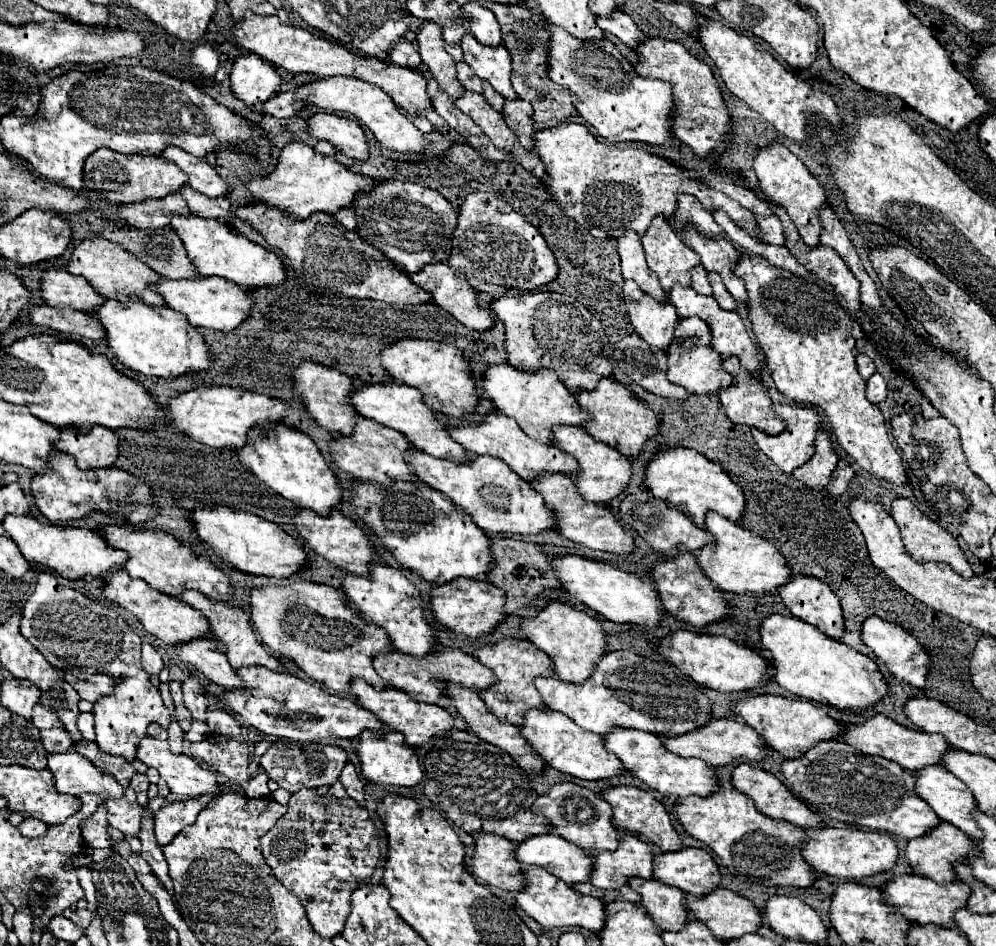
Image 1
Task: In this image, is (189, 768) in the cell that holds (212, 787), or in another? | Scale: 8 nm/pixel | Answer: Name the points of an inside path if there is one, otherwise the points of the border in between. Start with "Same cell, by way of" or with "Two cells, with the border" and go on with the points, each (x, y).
Same cell, by way of (207, 783)

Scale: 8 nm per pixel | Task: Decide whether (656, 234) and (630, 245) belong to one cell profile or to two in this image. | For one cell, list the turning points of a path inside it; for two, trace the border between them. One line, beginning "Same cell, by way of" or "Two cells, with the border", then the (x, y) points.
Two cells, with the border (641, 235), (641, 243), (644, 247), (647, 267), (650, 267), (650, 270), (652, 272), (655, 272), (655, 275), (659, 278), (662, 288), (667, 293)

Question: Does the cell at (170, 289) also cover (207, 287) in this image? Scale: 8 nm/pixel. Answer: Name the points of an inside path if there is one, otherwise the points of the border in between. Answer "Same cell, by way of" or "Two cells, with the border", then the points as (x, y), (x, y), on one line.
Same cell, by way of (188, 287)

